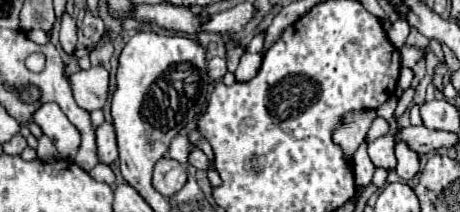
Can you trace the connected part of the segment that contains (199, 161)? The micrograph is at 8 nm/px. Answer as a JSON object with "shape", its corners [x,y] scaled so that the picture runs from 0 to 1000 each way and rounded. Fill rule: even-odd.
{"shape":[[[417,698],[417,708],[413,708],[409,764],[413,764],[422,792],[435,792],[435,802],[452,802],[452,783],[457,783],[457,755],[448,745],[448,726],[443,726],[435,698]]]}

